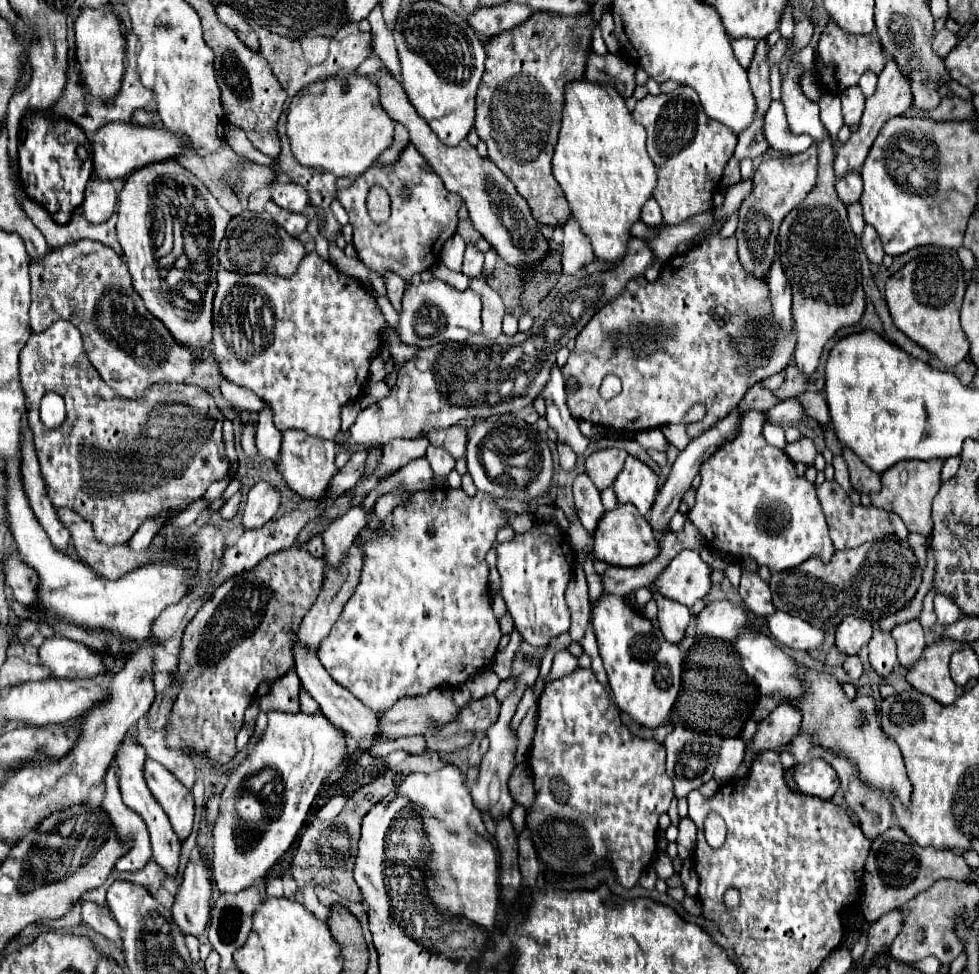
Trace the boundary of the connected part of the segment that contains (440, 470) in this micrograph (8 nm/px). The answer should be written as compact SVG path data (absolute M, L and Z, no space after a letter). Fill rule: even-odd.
M429 445L429 449L427 449L427 461L429 461L429 465L431 465L431 469L433 469L433 473L435 475L449 475L451 471L453 471L453 467L455 467L455 459L445 451L445 449L439 449L439 447L431 447Z

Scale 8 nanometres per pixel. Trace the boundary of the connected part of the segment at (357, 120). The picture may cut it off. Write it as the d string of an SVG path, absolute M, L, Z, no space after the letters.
M351 75L345 81L325 79L309 85L309 91L299 91L287 111L287 137L291 143L293 157L311 169L333 173L335 177L361 177L377 157L391 145L393 139L393 121L383 111L379 103L379 89L369 77Z

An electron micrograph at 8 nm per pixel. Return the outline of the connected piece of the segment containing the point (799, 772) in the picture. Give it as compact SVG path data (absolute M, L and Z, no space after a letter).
M815 759L809 765L795 765L793 779L805 795L815 795L829 801L839 789L839 777L825 759Z

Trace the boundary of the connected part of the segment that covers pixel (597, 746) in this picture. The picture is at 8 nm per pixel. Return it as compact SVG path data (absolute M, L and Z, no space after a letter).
M577 669L567 677L549 681L539 697L539 719L537 719L537 729L535 729L535 737L531 743L531 751L529 751L529 767L533 771L533 779L535 779L535 789L537 789L537 799L533 803L531 809L527 809L527 825L533 831L533 841L535 841L535 849L543 859L543 865L547 869L553 869L555 873L589 873L593 869L593 865L601 859L607 857L611 859L615 871L617 871L617 879L623 887L633 887L639 877L641 871L651 863L655 851L657 851L657 831L659 831L659 817L663 813L667 813L673 795L673 781L665 771L665 749L661 743L653 741L653 739L639 739L635 735L629 733L629 729L621 723L619 719L619 709L609 705L607 693L603 689L603 685L597 681L595 673L591 669Z

